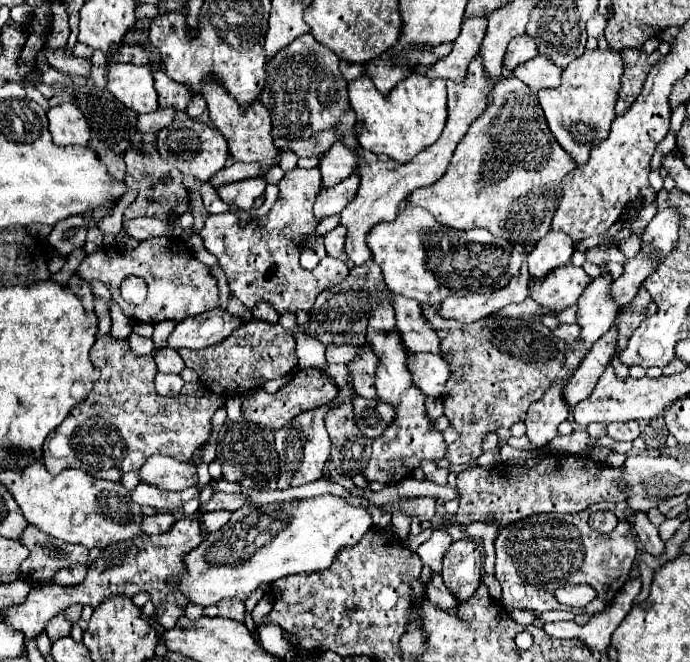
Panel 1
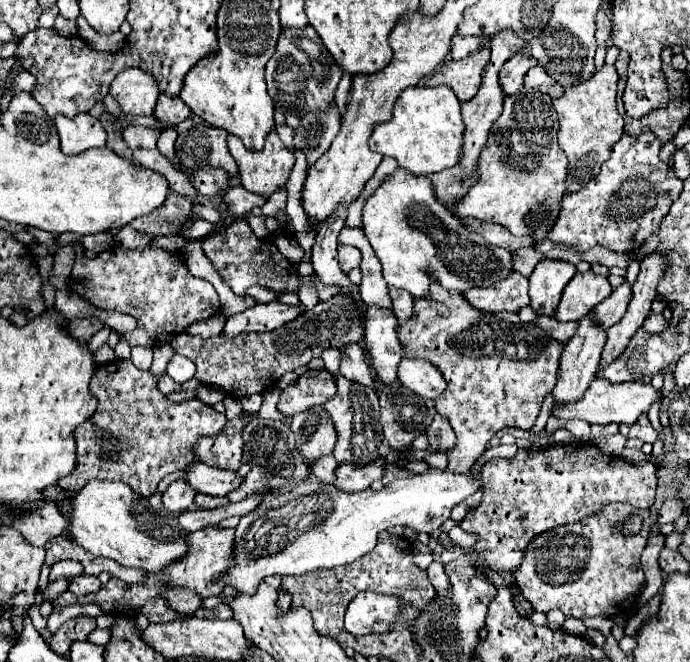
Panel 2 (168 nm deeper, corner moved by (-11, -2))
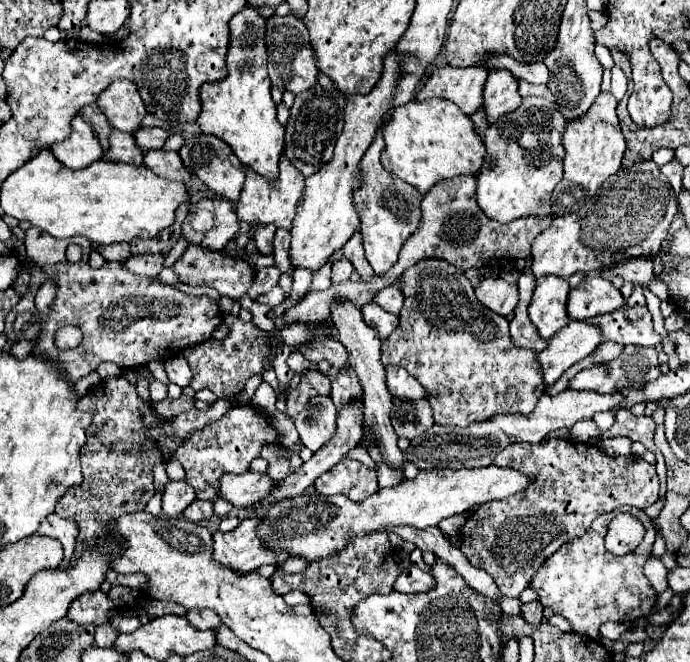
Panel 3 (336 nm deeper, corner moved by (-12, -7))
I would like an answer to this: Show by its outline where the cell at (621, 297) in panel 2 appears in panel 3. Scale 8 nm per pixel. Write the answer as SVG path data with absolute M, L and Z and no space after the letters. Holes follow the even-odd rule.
M572 320L548 346L538 354L538 364L544 374L546 388L552 386L572 364L580 362L588 354L592 354L604 338L600 338L600 330L596 326L588 326L588 322Z

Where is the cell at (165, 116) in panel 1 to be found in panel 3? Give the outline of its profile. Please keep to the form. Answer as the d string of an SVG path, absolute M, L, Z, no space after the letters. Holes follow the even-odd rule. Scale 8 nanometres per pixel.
M120 130L110 132L110 148L102 154L104 160L124 162L124 164L140 164L144 156L142 150L136 150L136 142L132 142L132 134L124 134Z

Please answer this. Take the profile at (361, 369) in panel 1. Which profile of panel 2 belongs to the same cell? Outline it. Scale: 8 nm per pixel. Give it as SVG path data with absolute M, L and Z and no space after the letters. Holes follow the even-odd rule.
M359 343L347 345L343 349L343 353L345 353L345 359L341 361L341 375L347 377L349 381L365 385L365 387L375 387L375 379L371 375L371 367L367 363L363 345L359 345Z

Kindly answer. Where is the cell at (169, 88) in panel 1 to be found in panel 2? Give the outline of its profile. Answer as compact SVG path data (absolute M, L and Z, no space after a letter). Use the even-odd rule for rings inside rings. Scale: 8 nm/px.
M165 93L159 95L157 107L155 107L155 117L159 121L169 123L169 125L177 125L183 119L187 119L189 115L191 115L191 109L183 103L183 99L179 95L177 97L169 97Z

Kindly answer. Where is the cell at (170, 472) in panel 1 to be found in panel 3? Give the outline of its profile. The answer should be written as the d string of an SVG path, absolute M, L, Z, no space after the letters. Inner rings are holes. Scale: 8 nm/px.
M244 472L238 476L224 474L220 480L220 498L246 508L264 500L276 486L278 482L262 472Z

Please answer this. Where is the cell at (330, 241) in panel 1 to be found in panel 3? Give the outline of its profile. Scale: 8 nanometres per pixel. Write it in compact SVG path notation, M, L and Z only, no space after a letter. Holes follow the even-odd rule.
M340 258L340 260L336 260L334 264L332 264L332 284L338 284L338 282L344 282L344 280L348 280L350 278L350 274L352 274L352 266L350 266L350 262L346 260L346 258Z

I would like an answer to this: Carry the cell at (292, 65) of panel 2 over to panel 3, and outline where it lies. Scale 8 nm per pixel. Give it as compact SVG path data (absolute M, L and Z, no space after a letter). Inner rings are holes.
M276 14L266 18L266 48L268 48L268 76L272 84L276 84L280 90L290 88L294 94L298 94L308 90L308 86L316 84L318 70L308 40L308 30L300 18Z

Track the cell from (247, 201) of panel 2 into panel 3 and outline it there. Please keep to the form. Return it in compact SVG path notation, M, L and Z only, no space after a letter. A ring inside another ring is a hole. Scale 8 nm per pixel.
M212 200L214 206L214 226L208 232L194 232L188 218L182 224L182 236L186 238L188 244L194 246L202 246L206 250L222 250L230 238L234 238L234 234L240 228L240 222L236 218L234 212L234 204L228 200Z

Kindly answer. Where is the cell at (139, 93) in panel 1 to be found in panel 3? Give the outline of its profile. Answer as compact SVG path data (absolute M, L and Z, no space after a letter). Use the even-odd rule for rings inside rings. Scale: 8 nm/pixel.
M128 80L112 82L96 100L102 114L108 118L110 126L122 132L134 132L140 128L142 118L146 116L144 102L136 86Z

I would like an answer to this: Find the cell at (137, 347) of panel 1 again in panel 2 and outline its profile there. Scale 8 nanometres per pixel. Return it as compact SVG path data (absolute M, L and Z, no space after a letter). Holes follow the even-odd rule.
M143 345L133 347L131 349L131 361L139 369L149 369L151 361L153 361L153 349L151 347L143 347Z

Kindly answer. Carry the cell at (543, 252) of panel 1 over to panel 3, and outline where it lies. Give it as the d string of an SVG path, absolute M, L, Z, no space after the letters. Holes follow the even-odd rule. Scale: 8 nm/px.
M544 276L538 280L528 314L536 326L542 340L550 340L560 328L564 328L570 318L566 312L568 282L554 276Z

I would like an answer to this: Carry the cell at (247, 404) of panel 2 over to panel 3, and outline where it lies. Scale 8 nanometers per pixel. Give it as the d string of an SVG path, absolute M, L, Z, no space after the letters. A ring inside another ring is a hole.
M262 382L258 386L258 390L254 392L252 396L252 406L266 412L266 414L274 414L276 412L276 394L274 394L274 388L268 384L268 382Z

